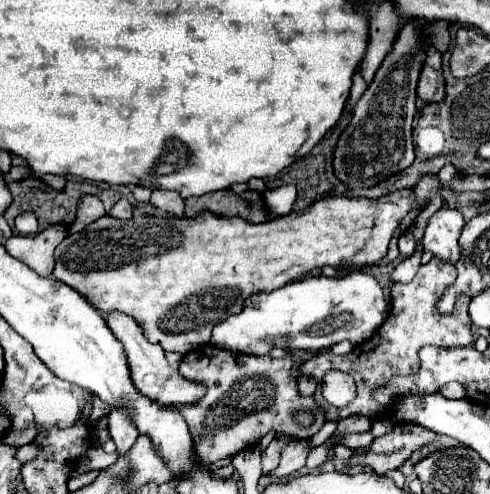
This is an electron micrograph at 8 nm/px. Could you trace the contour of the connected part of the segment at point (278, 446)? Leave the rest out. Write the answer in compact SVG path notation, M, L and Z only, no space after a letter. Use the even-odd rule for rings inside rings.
M288 436L288 438L276 438L276 440L272 440L272 442L262 450L262 472L264 472L264 474L270 472L270 470L274 470L274 468L278 466L282 448L284 448L286 444L292 444L292 442L296 442L294 436Z

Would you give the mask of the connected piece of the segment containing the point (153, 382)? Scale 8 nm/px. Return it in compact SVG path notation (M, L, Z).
M116 310L116 312L106 312L104 320L106 320L108 328L112 330L112 334L124 346L128 368L130 368L130 378L132 378L134 388L138 392L142 392L144 396L148 396L150 400L154 400L158 404L188 404L188 402L200 400L200 396L204 392L202 384L194 384L194 382L182 380L182 376L178 376L178 370L168 366L168 362L164 358L164 350L160 348L160 344L152 344L142 334L140 324L136 324L136 320L132 320L132 316Z

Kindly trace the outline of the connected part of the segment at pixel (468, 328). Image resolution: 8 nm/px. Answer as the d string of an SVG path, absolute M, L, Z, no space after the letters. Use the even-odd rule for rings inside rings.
M432 258L428 264L420 266L420 270L412 282L408 282L408 284L394 282L392 284L390 316L386 318L386 322L380 326L380 330L370 340L354 346L354 350L344 356L334 356L330 352L324 352L322 358L314 356L312 360L306 360L302 364L300 372L318 372L318 378L322 378L324 372L330 368L340 368L342 372L350 374L356 380L358 396L352 404L348 404L344 408L330 406L322 398L322 392L318 388L314 398L322 406L326 422L336 422L336 420L342 420L342 418L348 418L354 414L366 416L372 422L382 416L388 416L392 412L392 404L380 406L374 398L374 392L384 388L396 376L412 376L414 372L418 372L418 368L420 368L418 350L422 346L432 344L432 346L442 346L442 348L458 348L458 346L468 346L474 340L472 338L472 320L468 314L468 304L470 304L468 296L462 296L462 300L458 300L458 304L450 316L444 316L436 310L438 298L454 280L456 280L456 268L452 264L438 264L438 260ZM332 360L334 360L334 364L332 364Z

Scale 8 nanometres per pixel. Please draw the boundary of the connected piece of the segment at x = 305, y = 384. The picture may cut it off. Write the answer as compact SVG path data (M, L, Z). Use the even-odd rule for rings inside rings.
M300 376L300 378L298 378L298 390L300 390L300 396L312 396L314 390L316 390L314 378L310 378L310 376Z

